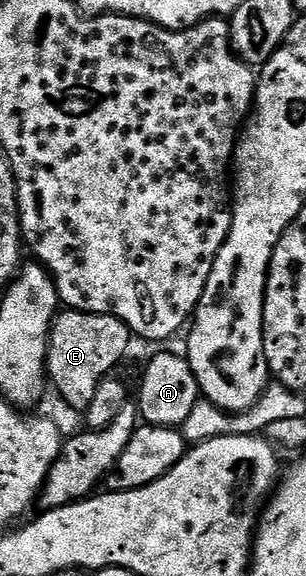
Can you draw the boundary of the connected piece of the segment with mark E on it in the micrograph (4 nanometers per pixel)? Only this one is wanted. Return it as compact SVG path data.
M63 310L55 317L47 342L46 375L55 383L59 396L79 414L86 413L89 402L97 395L97 386L112 375L123 360L133 334L116 316Z

